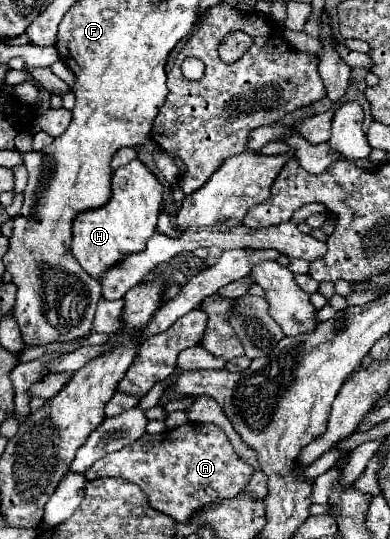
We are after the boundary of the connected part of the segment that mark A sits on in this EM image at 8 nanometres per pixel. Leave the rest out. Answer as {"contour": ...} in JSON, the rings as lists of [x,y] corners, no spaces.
{"contour":[[[184,424],[172,432],[144,434],[136,442],[124,446],[98,460],[86,474],[86,480],[114,476],[138,484],[154,510],[186,522],[194,510],[218,498],[232,498],[248,484],[252,466],[244,464],[234,452],[224,430],[216,424]]]}

